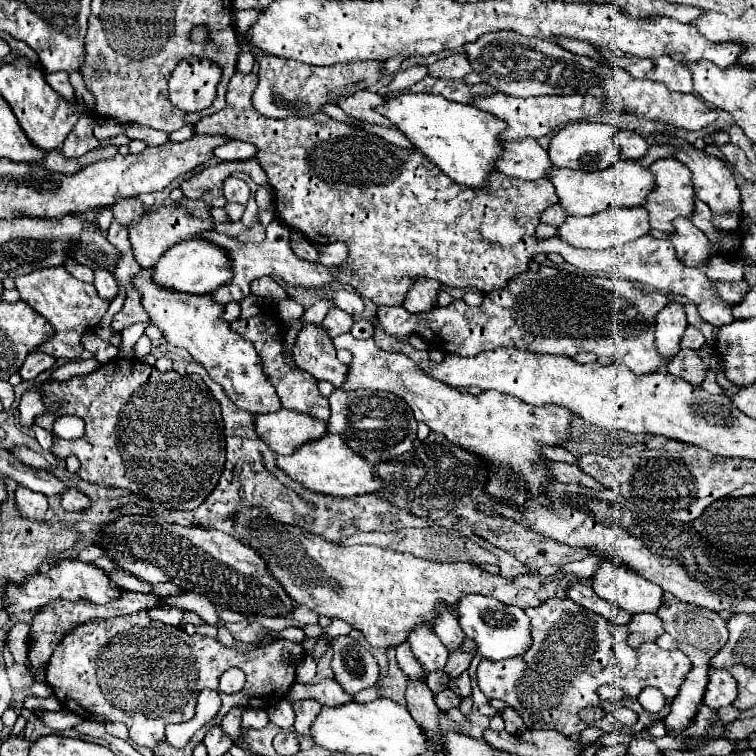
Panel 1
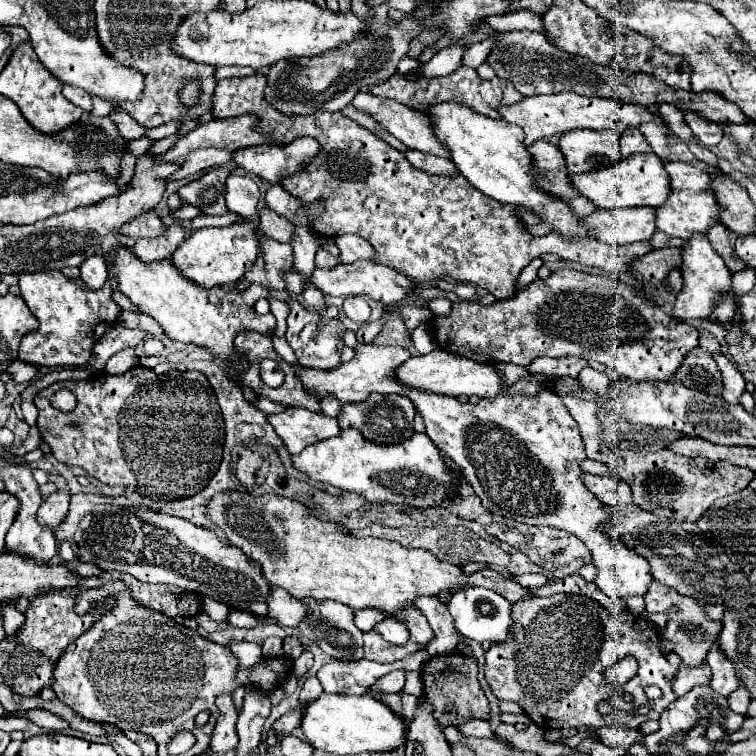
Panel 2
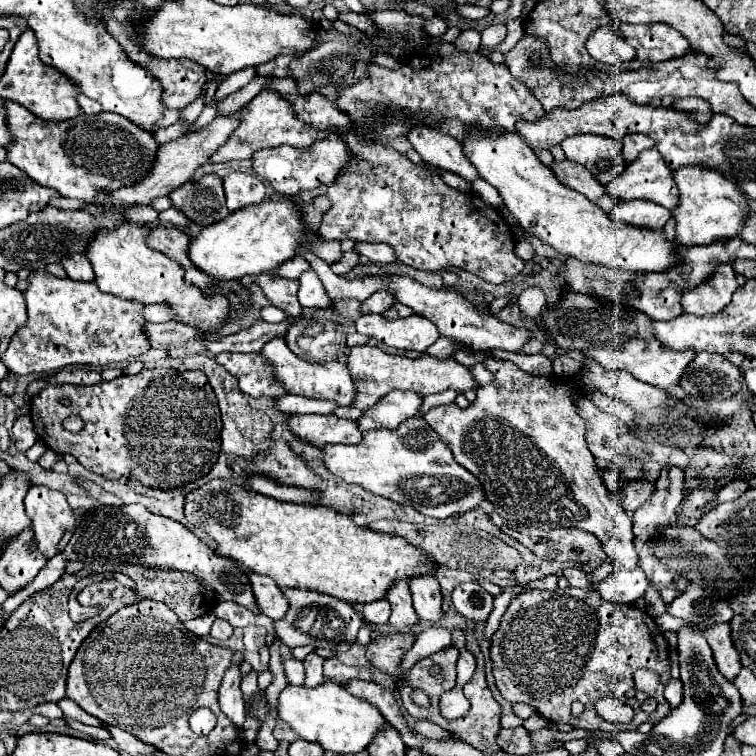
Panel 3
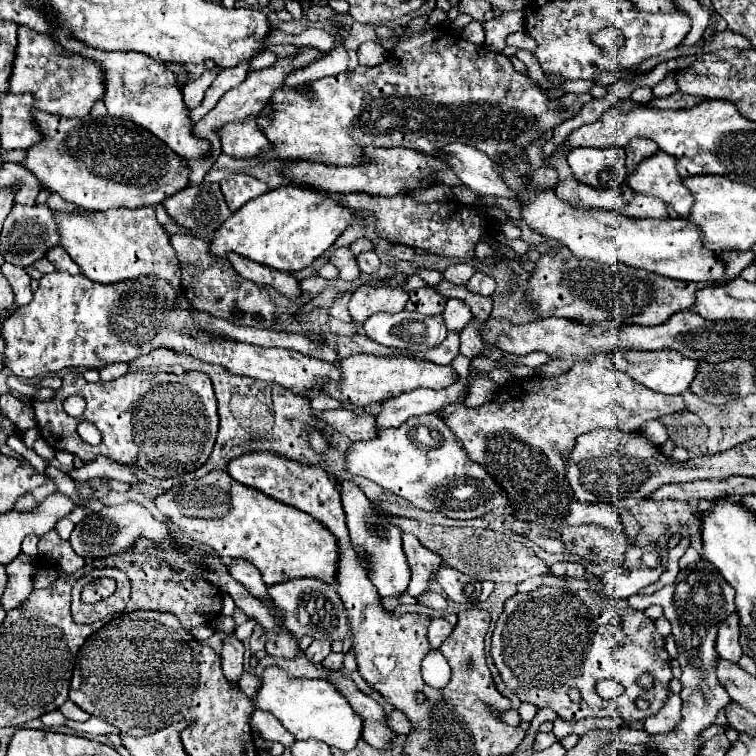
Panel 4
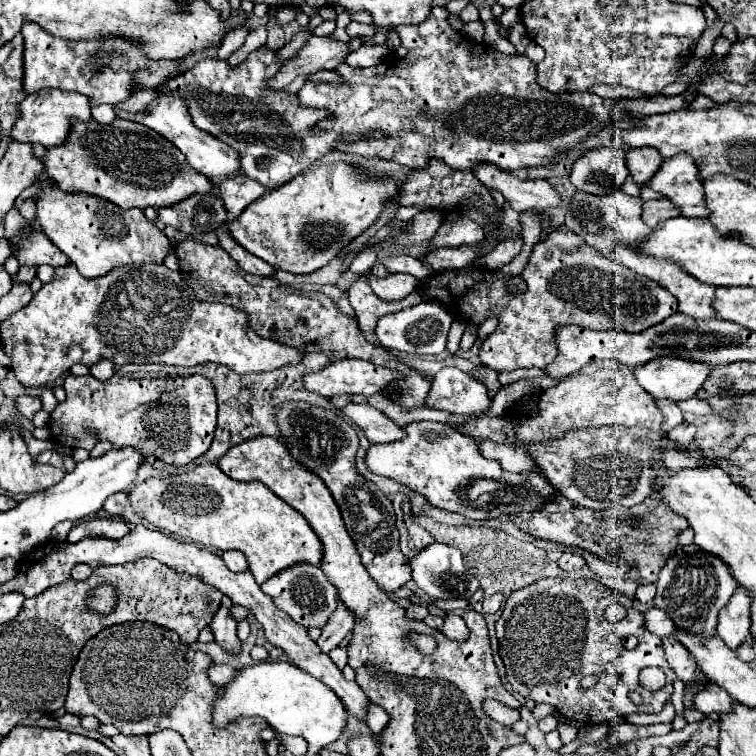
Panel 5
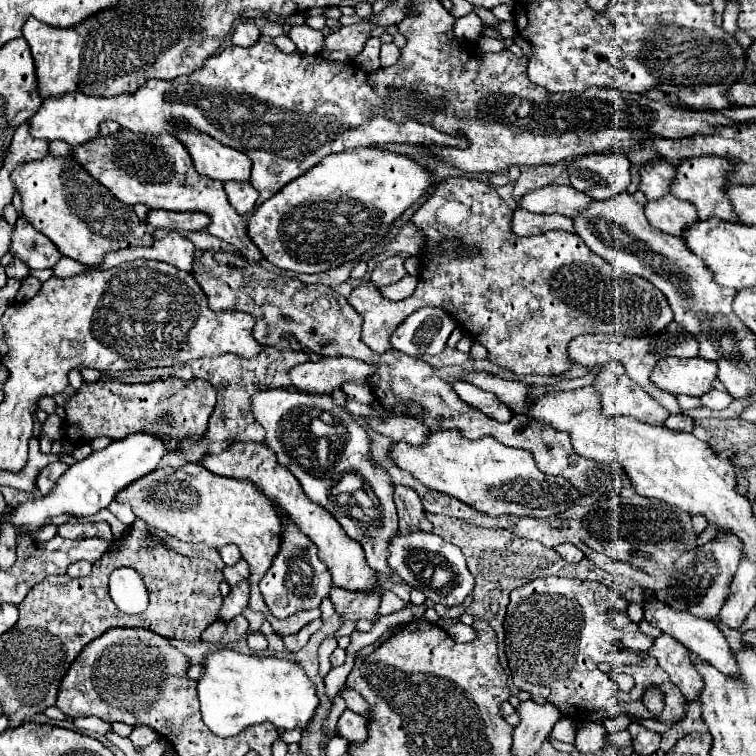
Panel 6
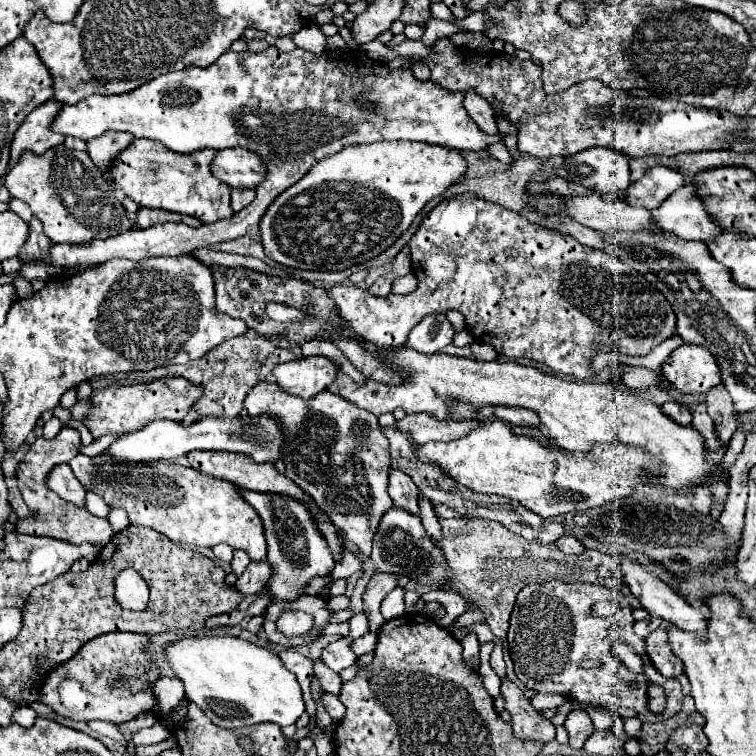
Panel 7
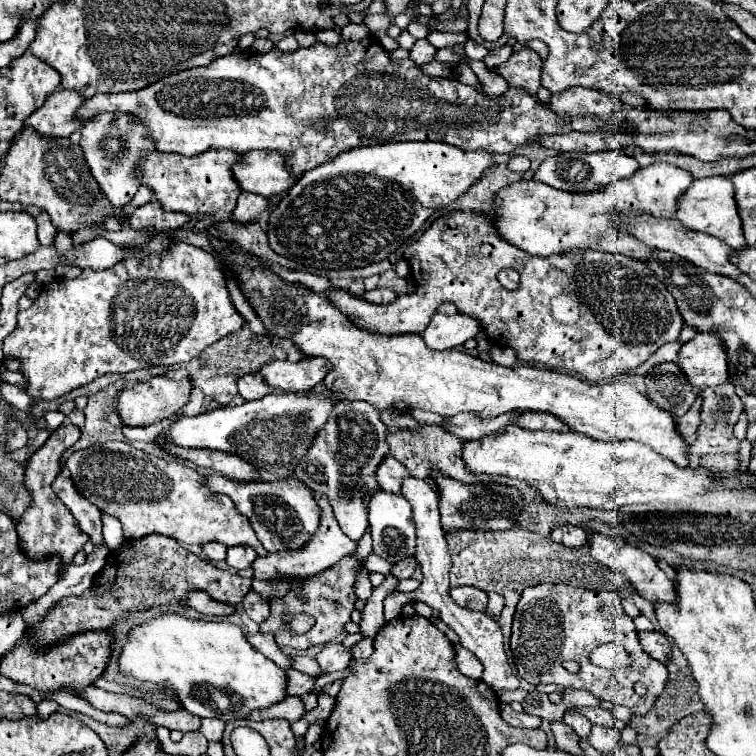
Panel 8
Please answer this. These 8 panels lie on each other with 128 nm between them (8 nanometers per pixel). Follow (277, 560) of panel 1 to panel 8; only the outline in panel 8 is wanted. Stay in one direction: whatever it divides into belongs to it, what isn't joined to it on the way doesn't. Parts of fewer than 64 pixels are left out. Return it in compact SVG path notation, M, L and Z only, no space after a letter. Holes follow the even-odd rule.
M104 442L72 452L66 466L76 490L96 504L100 512L118 518L126 538L140 540L150 534L162 534L180 544L248 544L258 556L268 556L268 550L260 544L248 520L236 512L232 500L204 488L204 476L182 462L168 462L128 442Z

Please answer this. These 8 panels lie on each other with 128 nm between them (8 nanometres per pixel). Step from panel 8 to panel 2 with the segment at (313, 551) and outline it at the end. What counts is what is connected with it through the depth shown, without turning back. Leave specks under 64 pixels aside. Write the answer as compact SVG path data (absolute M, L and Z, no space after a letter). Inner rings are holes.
M224 694L216 698L216 706L220 710L220 718L216 722L210 748L212 752L226 752L230 748L236 748L238 744L238 734L236 734L238 710L236 710L236 704L232 702L232 694Z

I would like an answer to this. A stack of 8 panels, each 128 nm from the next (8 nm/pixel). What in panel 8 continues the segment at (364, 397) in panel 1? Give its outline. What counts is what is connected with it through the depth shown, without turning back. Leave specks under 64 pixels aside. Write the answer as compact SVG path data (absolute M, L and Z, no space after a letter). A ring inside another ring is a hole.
M524 412L516 424L528 430L554 430L554 432L570 432L564 420L556 420L556 416L548 416L548 412Z

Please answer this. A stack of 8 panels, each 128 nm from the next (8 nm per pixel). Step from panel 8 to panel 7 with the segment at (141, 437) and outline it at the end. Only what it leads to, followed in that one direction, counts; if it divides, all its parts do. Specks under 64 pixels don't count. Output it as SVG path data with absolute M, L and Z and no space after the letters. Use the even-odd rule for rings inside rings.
M108 434L94 440L91 444L80 447L80 452L90 457L95 457L107 449L116 439L117 435Z

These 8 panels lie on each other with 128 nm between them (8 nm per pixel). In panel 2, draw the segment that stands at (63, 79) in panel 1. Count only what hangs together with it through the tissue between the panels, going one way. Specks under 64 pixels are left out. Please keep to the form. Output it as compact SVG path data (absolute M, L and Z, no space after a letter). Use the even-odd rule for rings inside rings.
M64 84L64 96L66 96L72 104L80 106L84 112L92 112L92 98L90 98L84 90L74 88L74 86L66 86L66 84Z

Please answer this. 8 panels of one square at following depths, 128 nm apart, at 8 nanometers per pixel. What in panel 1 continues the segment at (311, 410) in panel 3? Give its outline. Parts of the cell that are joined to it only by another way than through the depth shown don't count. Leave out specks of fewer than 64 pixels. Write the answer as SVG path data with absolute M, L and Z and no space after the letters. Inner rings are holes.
M142 268L132 278L132 288L140 292L142 308L150 316L150 322L162 330L166 342L186 348L190 356L208 370L212 380L226 390L228 398L238 408L248 410L250 414L280 410L280 400L276 396L276 390L262 372L262 362L254 346L246 342L242 336L238 336L230 328L230 322L222 320L224 304L214 304L210 294L192 296L186 292L172 292L170 288L160 288L152 280L152 272L154 268ZM264 276L260 280L254 280L252 284L252 294L256 296L266 296L270 300L280 300L280 298L286 298L286 292L282 290L280 284L276 284L270 276Z

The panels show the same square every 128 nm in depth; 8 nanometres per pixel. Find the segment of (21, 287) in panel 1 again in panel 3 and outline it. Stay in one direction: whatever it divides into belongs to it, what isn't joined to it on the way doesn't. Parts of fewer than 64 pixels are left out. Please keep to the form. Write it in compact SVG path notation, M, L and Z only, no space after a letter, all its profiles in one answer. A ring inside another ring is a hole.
M36 270L28 280L30 286L24 292L28 320L16 330L2 358L10 374L46 374L78 364L120 364L148 352L150 342L144 330L146 318L142 316L144 304L138 300L104 294L94 282L56 278L46 270Z

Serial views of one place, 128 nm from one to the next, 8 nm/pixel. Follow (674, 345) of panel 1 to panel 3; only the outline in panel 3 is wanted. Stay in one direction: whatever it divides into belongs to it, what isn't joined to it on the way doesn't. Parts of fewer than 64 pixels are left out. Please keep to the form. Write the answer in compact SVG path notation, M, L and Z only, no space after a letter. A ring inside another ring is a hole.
M720 264L706 284L682 294L682 308L694 316L712 316L722 312L736 292L736 274L728 264Z

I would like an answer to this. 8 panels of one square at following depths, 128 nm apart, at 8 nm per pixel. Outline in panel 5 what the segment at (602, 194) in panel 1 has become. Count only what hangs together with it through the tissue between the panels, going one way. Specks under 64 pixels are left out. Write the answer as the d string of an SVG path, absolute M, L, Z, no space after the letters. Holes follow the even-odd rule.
M676 154L664 160L648 186L670 198L682 210L682 216L708 218L700 170L696 168L696 160L692 160L692 156Z

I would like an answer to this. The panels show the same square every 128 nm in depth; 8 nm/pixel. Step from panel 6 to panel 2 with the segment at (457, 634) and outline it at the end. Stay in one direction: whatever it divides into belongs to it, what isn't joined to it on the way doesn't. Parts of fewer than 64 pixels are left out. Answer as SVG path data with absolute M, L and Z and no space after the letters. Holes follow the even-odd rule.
M394 670L394 672L388 672L386 676L382 676L382 680L376 682L370 690L372 692L376 692L376 690L400 692L404 688L404 682L406 682L406 670Z

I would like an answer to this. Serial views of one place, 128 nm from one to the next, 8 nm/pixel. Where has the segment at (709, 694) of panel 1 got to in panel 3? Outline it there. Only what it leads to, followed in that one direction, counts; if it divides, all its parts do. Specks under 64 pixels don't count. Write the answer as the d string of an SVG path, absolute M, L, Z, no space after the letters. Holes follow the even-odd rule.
M665 612L661 616L655 619L656 624L658 624L659 628L665 631L674 631L678 632L678 630L688 626L686 622L670 615L668 612ZM726 622L726 624L700 628L700 632L706 636L706 640L714 652L714 662L716 662L718 670L728 680L734 680L734 676L740 672L740 656L730 638L730 624Z

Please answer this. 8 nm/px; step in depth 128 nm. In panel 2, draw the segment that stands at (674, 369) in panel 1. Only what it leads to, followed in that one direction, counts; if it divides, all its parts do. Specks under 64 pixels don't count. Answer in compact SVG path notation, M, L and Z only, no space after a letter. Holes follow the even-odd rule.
M694 348L680 368L674 374L674 380L680 380L680 384L688 384L688 388L704 390L712 396L722 396L722 374L712 358L712 354L704 348Z

